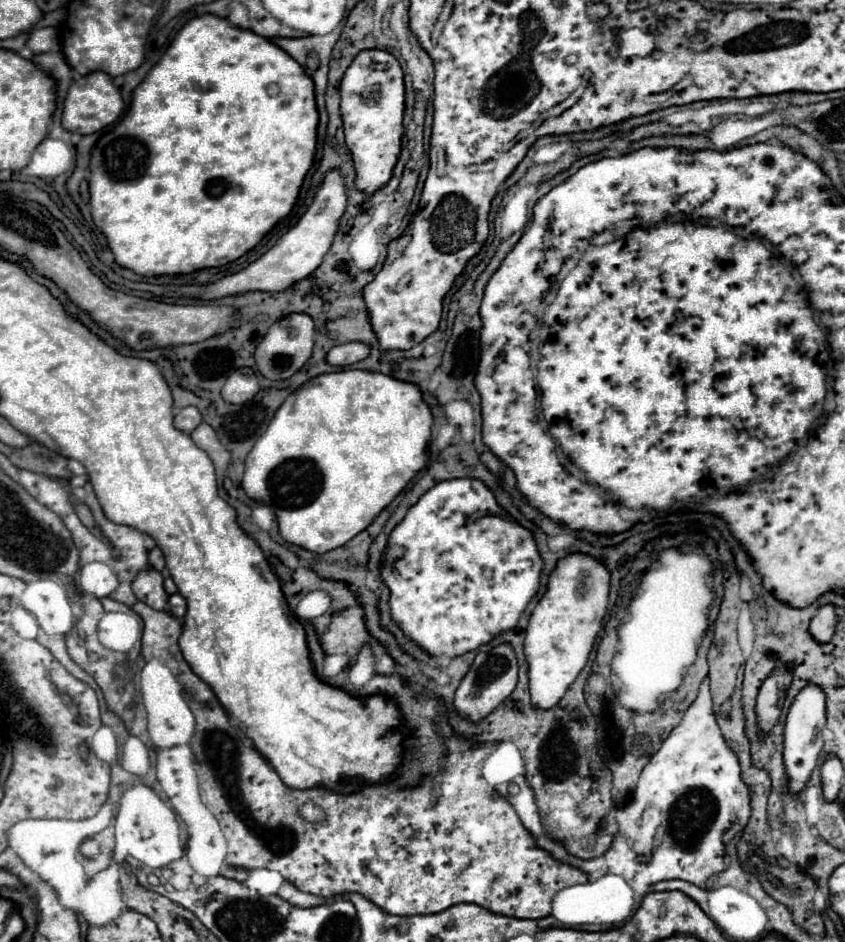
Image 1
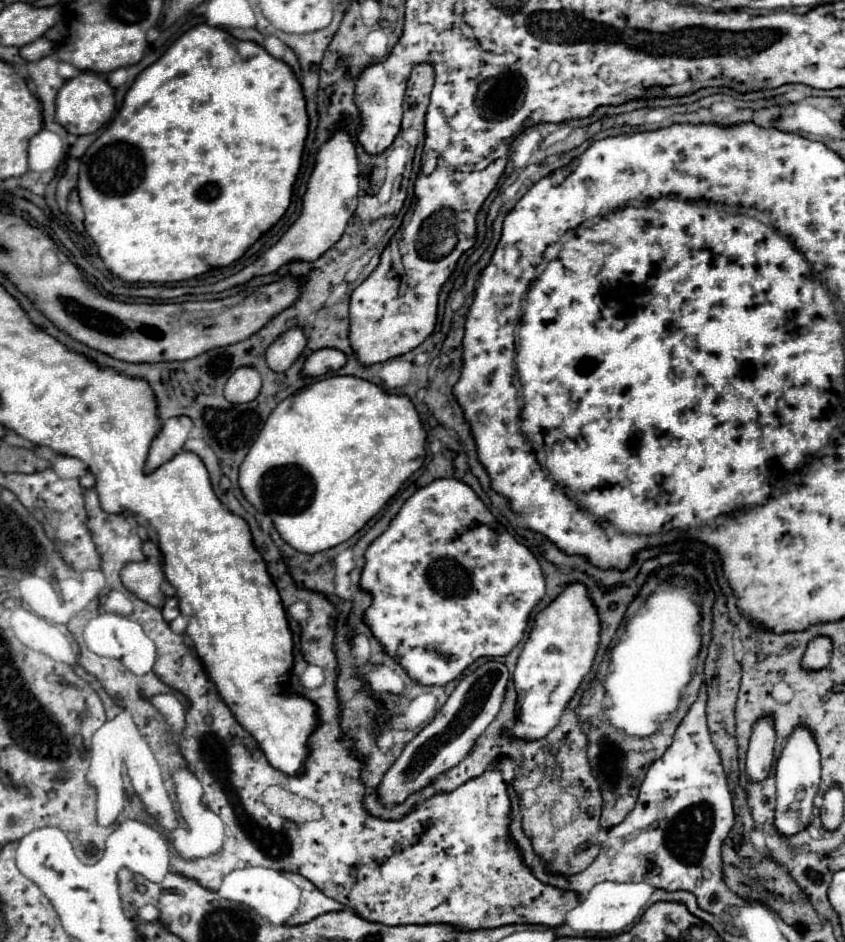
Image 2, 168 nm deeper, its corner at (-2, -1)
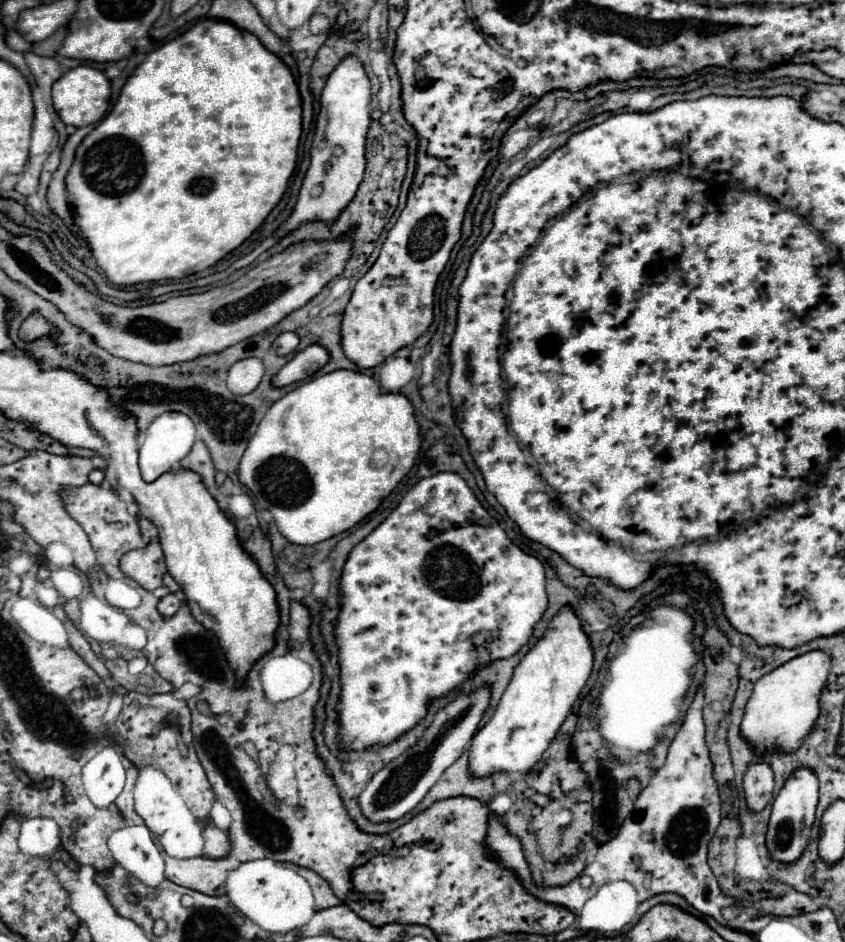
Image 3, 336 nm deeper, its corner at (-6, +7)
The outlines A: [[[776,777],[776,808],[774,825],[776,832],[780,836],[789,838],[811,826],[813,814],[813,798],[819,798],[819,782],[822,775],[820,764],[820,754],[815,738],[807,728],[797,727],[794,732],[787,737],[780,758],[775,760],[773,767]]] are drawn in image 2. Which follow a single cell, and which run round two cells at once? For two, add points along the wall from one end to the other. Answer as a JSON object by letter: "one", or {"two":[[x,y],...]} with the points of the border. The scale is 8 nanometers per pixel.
{"A":"one"}

